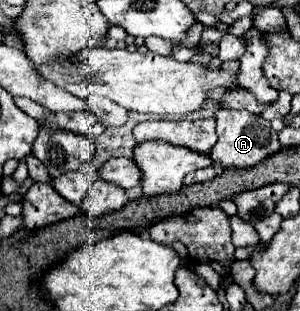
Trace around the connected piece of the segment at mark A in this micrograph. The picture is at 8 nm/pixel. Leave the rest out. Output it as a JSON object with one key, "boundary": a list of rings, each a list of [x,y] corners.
{"boundary":[[[220,109],[216,113],[216,121],[218,141],[212,147],[210,157],[214,163],[220,163],[222,167],[252,167],[262,159],[270,157],[272,153],[280,151],[278,133],[270,127],[270,121],[266,121],[260,115],[254,115],[246,109]]]}

